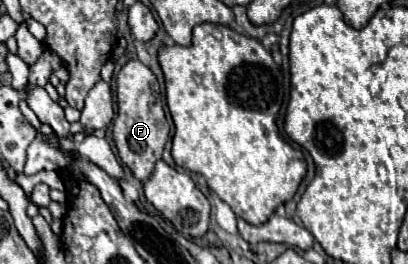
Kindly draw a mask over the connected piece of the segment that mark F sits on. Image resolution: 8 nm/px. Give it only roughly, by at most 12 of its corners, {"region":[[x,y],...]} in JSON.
{"region":[[130,59],[116,77],[112,135],[146,181],[168,121],[156,75]]}

